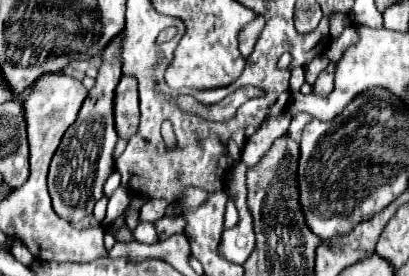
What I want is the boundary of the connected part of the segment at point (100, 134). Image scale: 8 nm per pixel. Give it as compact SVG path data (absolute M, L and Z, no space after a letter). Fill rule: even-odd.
M124 31L108 47L104 47L96 85L94 89L88 91L88 97L82 103L78 119L64 133L62 143L50 163L48 191L52 197L52 205L54 205L54 211L70 223L76 223L92 213L94 203L102 195L102 185L112 173L112 153L118 141L118 135L114 129L112 101L114 101L114 89L122 75L122 59L120 59L122 41L124 41Z

